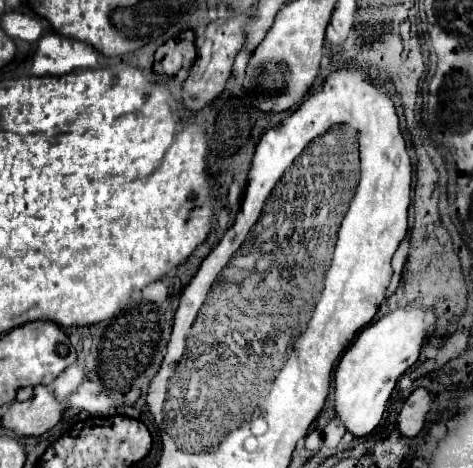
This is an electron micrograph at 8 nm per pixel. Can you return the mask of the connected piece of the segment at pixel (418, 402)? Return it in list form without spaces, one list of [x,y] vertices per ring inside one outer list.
[[[416,388],[404,402],[398,414],[400,434],[406,438],[414,438],[426,424],[426,414],[430,410],[430,394],[426,388]]]

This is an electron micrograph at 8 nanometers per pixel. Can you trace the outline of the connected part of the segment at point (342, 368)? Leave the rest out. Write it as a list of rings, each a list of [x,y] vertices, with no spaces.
[[[414,306],[398,308],[386,314],[376,324],[366,326],[340,358],[334,370],[334,410],[348,434],[360,438],[380,424],[398,376],[418,360],[426,336],[424,314],[426,310]]]

